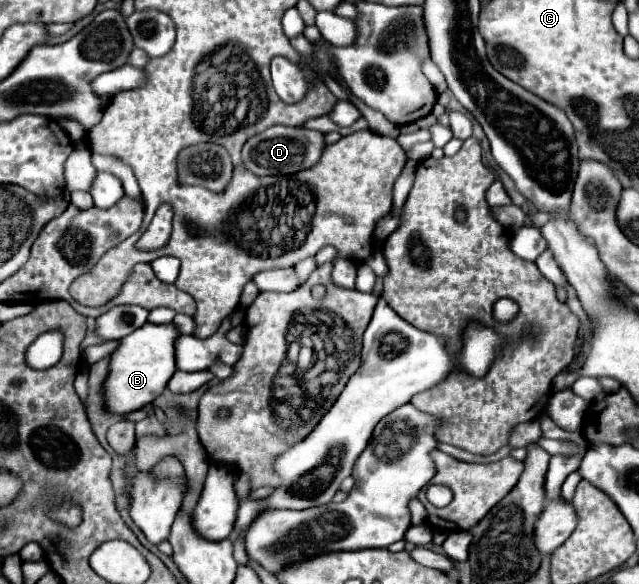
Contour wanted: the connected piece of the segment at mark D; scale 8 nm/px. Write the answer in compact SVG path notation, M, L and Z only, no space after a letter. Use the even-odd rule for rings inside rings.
M271 126L245 142L243 164L257 176L295 174L313 168L319 162L325 146L325 136L317 130L307 130L303 126Z

